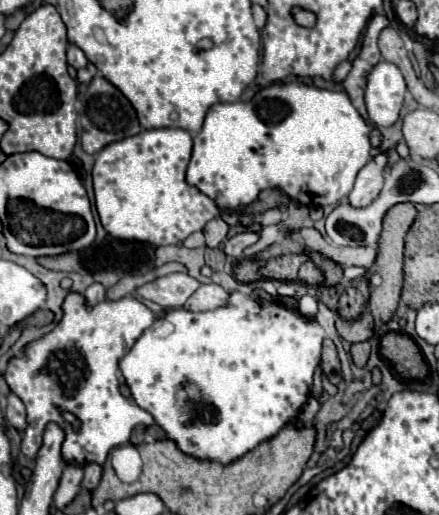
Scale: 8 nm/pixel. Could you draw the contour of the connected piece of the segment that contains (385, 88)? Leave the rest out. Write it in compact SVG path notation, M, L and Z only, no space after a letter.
M378 62L368 76L366 110L368 118L378 126L392 126L404 104L406 82L400 68L392 62Z

